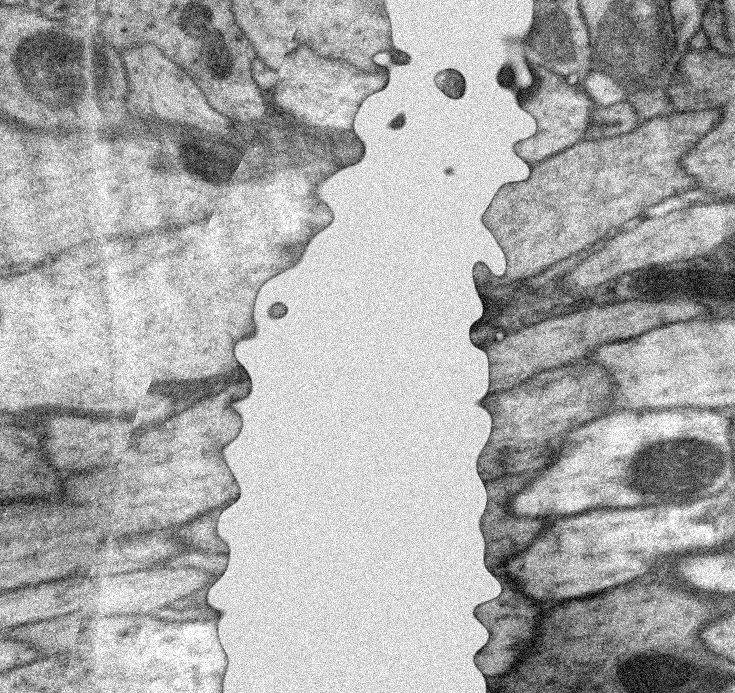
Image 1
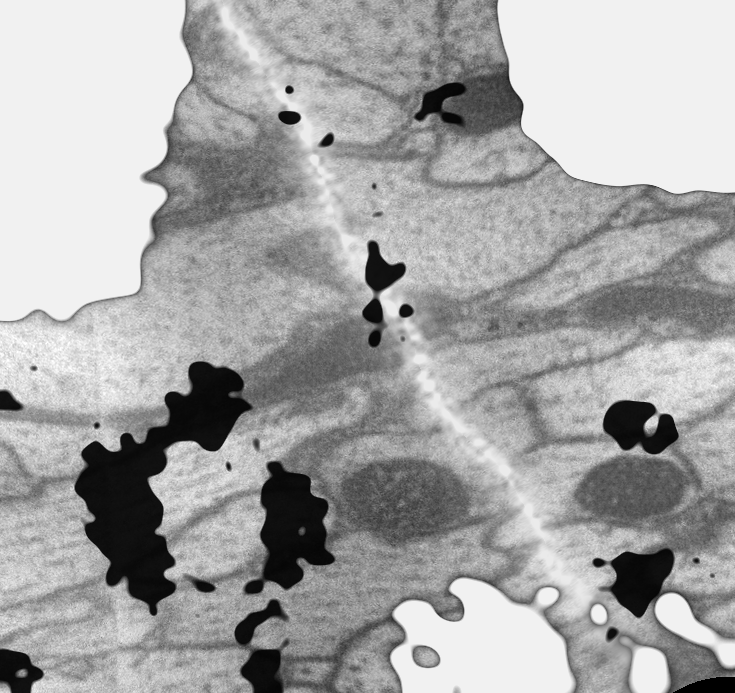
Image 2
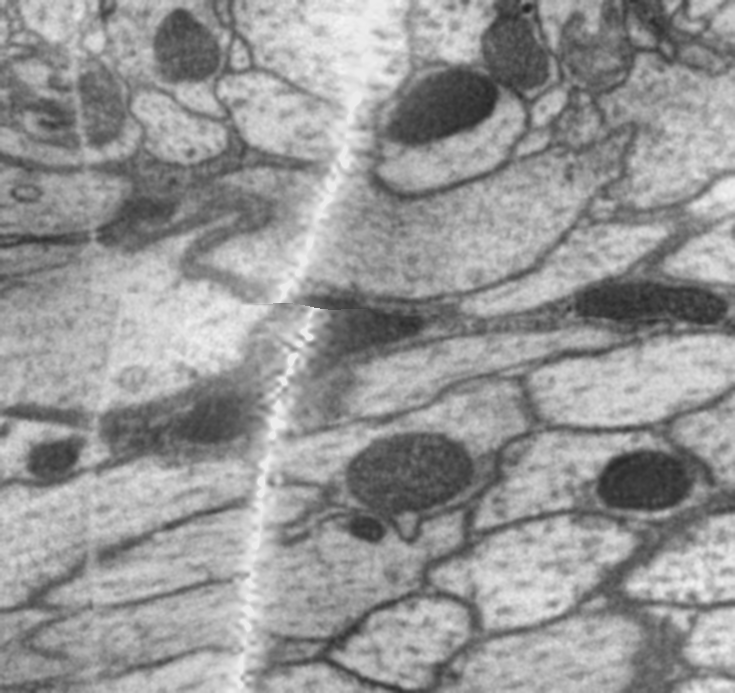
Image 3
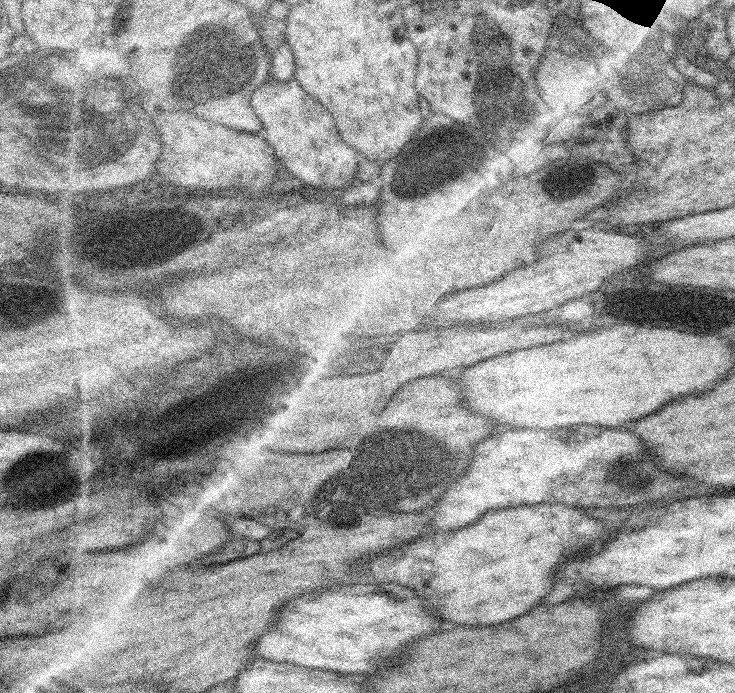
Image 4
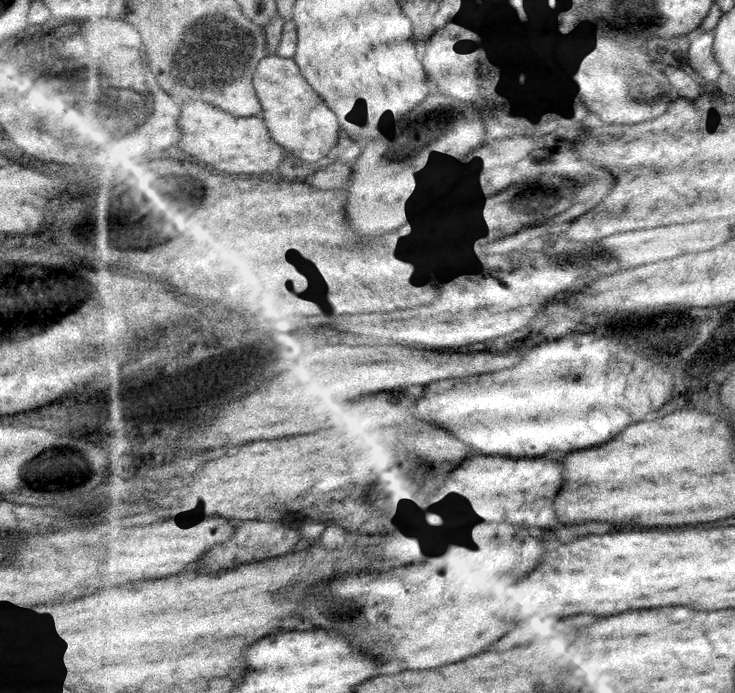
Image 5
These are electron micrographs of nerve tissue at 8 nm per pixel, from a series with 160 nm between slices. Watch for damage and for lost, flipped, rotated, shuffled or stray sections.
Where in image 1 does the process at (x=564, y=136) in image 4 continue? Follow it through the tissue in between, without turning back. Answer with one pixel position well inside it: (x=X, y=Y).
(x=605, y=89)

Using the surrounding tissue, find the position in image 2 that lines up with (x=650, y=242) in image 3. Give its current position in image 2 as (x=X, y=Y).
(x=647, y=248)

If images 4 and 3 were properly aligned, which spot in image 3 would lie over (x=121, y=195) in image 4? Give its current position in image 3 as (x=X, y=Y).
(x=128, y=173)

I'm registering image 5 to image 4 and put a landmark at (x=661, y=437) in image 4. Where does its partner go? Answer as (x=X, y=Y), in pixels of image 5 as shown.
(x=621, y=468)

